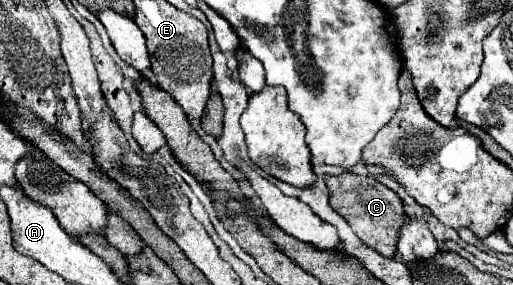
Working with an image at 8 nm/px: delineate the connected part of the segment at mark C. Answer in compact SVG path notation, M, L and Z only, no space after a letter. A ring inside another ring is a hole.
M342 173L342 177L328 177L326 179L330 189L330 205L336 213L340 213L352 231L364 241L364 245L378 251L382 257L392 259L396 255L396 243L398 243L398 229L404 225L406 211L402 199L378 183L372 177L360 177L354 173Z

